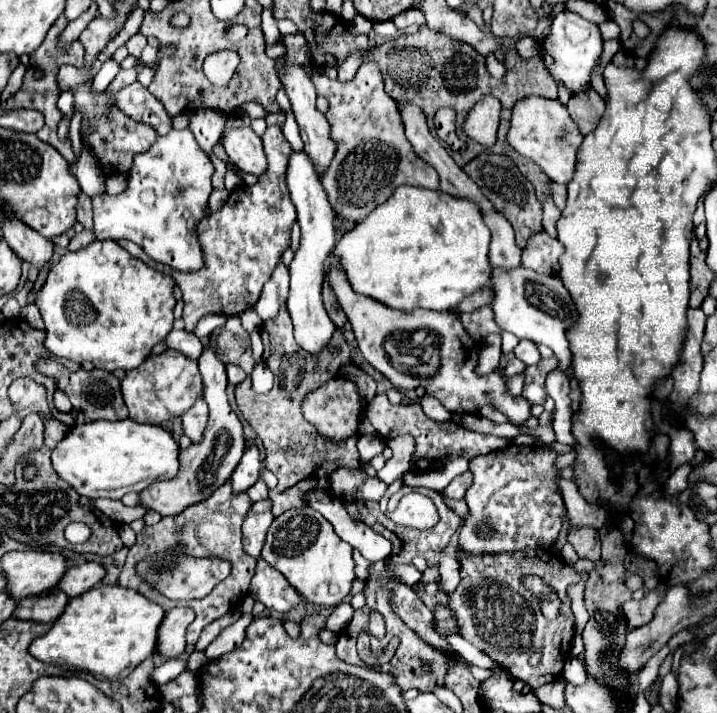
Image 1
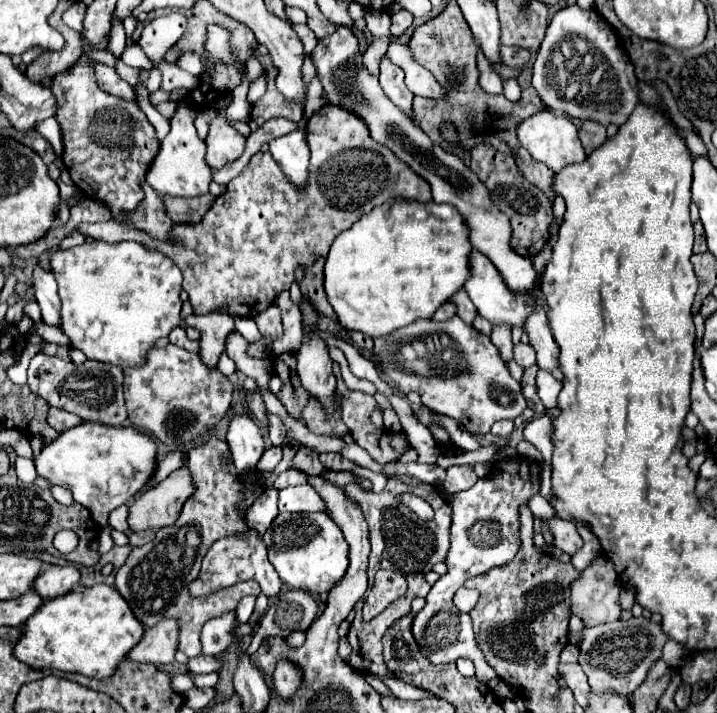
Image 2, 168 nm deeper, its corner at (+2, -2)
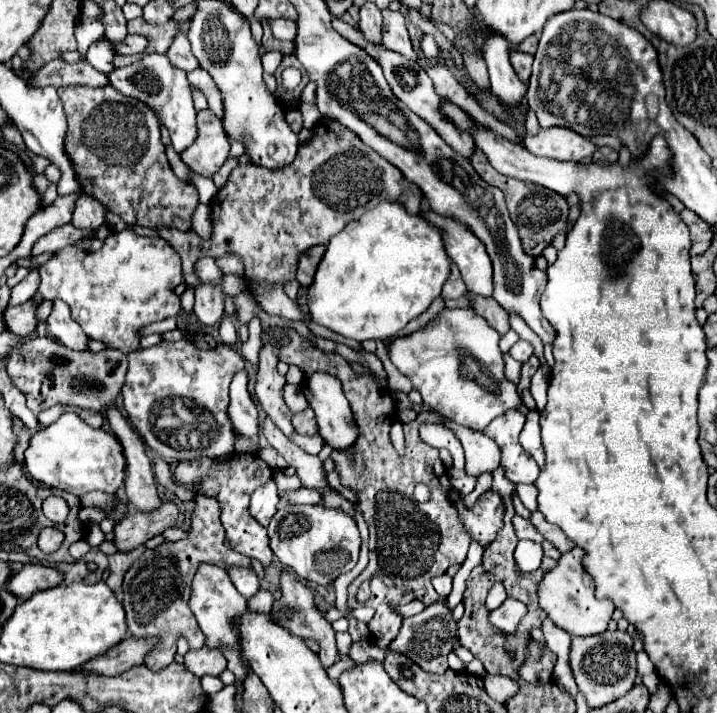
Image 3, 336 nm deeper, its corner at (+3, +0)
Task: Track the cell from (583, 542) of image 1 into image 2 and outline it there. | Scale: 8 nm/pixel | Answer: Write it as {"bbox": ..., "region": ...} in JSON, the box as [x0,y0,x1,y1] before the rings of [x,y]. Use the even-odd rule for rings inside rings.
{"bbox":[550,519,582,555],"region":[[[552,519],[550,529],[554,533],[554,545],[568,555],[574,555],[582,549],[582,537],[576,531],[576,525],[566,519]]]}

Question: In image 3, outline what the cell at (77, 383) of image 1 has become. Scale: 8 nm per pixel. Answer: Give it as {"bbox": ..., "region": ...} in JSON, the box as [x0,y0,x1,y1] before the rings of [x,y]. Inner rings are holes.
{"bbox":[7,337,127,415],"region":[[[35,337],[27,343],[23,343],[21,347],[13,347],[7,353],[7,375],[11,379],[11,383],[25,395],[27,399],[27,407],[37,415],[57,403],[63,405],[77,405],[77,407],[85,407],[85,409],[95,409],[103,413],[103,407],[107,407],[107,403],[113,403],[117,399],[117,395],[121,393],[123,381],[125,381],[125,371],[127,371],[127,357],[125,353],[117,351],[117,349],[105,349],[99,353],[83,353],[79,355],[79,351],[67,351],[67,347],[63,347],[61,343],[53,343],[51,339],[45,337]]]}

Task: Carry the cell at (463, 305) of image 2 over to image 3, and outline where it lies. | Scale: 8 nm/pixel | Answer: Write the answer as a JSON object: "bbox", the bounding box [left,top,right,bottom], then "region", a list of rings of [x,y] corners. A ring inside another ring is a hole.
{"bbox":[441,263,467,299],"region":[[[451,263],[451,269],[449,269],[449,277],[443,285],[443,291],[441,291],[441,297],[443,299],[459,299],[463,297],[467,291],[461,275],[459,275],[459,269],[455,267],[455,263]]]}

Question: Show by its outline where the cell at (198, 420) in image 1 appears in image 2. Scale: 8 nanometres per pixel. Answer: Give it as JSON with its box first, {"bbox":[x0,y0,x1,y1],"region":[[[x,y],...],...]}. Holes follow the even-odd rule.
{"bbox":[116,433,260,657],"region":[[[208,433],[208,439],[202,445],[196,445],[188,451],[186,465],[192,469],[192,479],[196,481],[196,495],[192,495],[176,519],[174,525],[162,527],[156,531],[154,541],[134,547],[128,555],[126,563],[116,573],[116,589],[128,601],[132,611],[144,625],[156,625],[164,617],[176,617],[180,621],[180,651],[191,657],[202,653],[200,633],[204,623],[212,617],[220,617],[222,613],[234,611],[238,601],[244,595],[258,595],[260,585],[256,581],[236,583],[230,589],[212,593],[206,599],[188,597],[188,583],[198,575],[202,557],[212,547],[216,539],[224,539],[230,535],[244,537],[248,533],[248,525],[238,511],[244,501],[242,481],[238,475],[232,475],[224,469],[224,463],[230,461],[230,449],[224,439]]]}

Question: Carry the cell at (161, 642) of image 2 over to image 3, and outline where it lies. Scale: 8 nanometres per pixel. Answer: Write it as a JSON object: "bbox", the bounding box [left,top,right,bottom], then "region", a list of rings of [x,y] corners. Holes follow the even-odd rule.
{"bbox":[77,635,155,675],"region":[[[133,635],[121,643],[117,643],[115,647],[111,647],[105,655],[99,655],[87,663],[83,663],[83,667],[79,667],[77,671],[85,671],[91,675],[119,675],[127,669],[131,669],[133,665],[143,663],[147,651],[151,651],[155,647],[155,641],[149,639],[135,639]]]}

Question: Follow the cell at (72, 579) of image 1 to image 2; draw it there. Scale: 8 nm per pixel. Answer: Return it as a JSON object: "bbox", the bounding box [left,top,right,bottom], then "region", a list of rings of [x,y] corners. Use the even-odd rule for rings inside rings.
{"bbox":[34,565,80,599],"region":[[[46,565],[44,573],[36,579],[34,591],[40,593],[44,599],[54,599],[60,595],[66,595],[80,583],[80,571],[72,565],[58,567],[58,565]]]}

